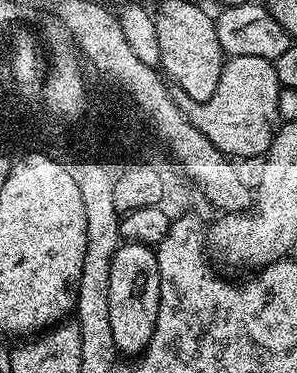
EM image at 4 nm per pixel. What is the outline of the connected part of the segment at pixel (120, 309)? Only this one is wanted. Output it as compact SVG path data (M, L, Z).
M120 242L118 249L113 257L113 265L109 269L109 326L113 328L113 341L115 342L116 352L127 354L127 357L138 357L149 345L153 337L153 329L157 325L157 313L159 312L159 298L161 297L161 277L159 276L159 256L155 247L146 247L144 243Z

